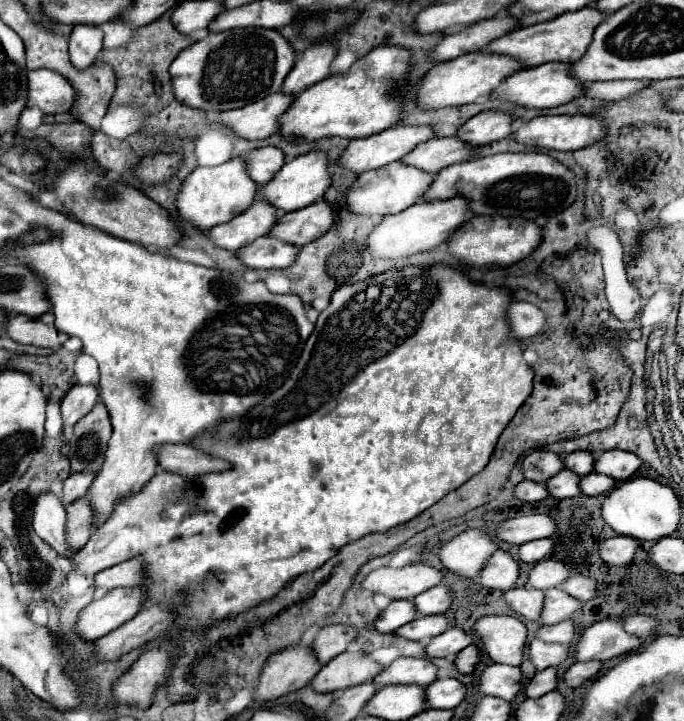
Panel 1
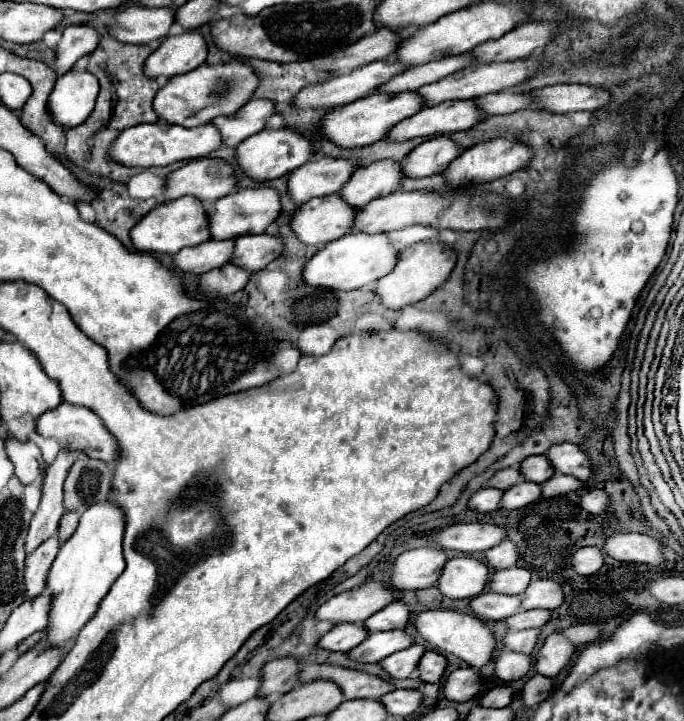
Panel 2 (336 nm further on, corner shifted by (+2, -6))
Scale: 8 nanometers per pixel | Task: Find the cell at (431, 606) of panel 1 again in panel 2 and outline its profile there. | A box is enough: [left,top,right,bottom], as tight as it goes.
[364,601,410,633]

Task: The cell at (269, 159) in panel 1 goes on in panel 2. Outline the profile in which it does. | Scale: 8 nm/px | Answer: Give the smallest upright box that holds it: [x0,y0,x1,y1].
[164,159,236,201]

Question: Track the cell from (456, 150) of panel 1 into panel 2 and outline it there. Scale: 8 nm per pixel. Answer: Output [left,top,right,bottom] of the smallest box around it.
[340,159,402,209]

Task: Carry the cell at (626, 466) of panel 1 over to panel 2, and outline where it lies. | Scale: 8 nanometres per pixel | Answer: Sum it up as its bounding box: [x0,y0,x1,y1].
[546,443,592,481]

